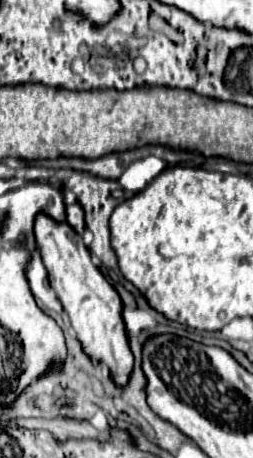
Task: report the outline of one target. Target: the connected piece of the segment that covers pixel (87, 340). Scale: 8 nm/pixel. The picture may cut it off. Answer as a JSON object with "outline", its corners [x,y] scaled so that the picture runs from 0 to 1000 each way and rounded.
{"outline":[[[150,467],[134,511],[150,546],[166,555],[166,572],[190,594],[198,624],[213,629],[229,655],[269,681],[277,707],[300,721],[300,738],[316,742],[332,773],[379,790],[411,790],[458,843],[498,843],[530,808],[530,777],[506,751],[498,712],[482,699],[482,655],[466,638],[364,576],[356,550],[332,537],[324,520],[261,485],[229,489],[206,485],[206,476]]]}

